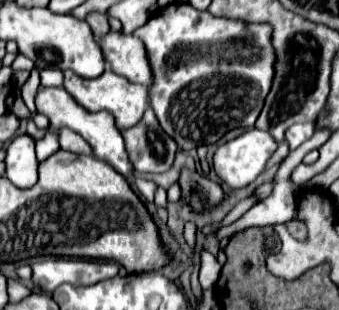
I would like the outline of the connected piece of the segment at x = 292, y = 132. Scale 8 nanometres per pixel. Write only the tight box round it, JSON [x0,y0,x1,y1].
[286,124,314,148]

